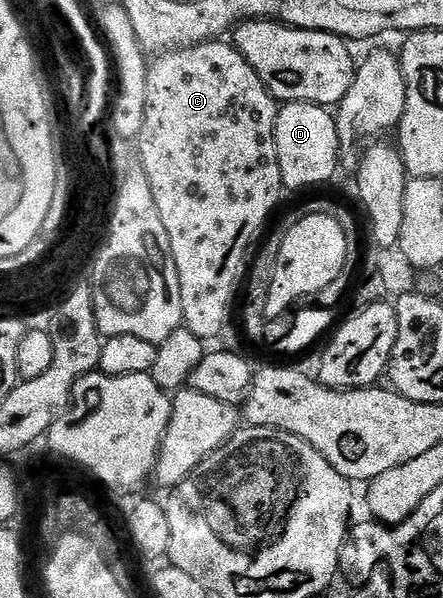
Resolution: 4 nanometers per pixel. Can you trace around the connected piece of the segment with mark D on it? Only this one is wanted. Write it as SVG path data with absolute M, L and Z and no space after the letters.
M288 102L276 114L276 149L285 189L316 188L340 168L336 117L323 104Z

